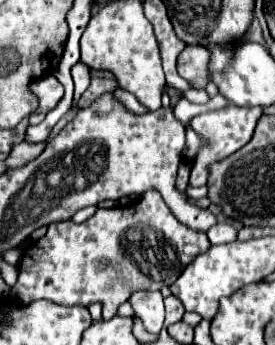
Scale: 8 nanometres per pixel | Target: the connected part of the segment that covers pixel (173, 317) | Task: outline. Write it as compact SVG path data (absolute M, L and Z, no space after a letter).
M166 297L164 299L164 303L166 303L166 321L164 321L164 325L166 327L170 327L170 325L174 325L174 323L178 323L180 319L182 319L182 315L184 315L184 305L182 305L182 301L178 301L178 297Z

